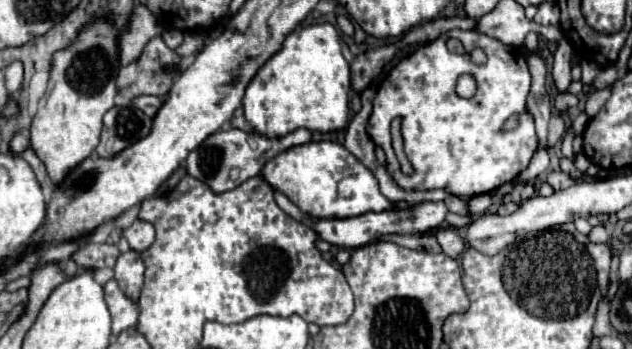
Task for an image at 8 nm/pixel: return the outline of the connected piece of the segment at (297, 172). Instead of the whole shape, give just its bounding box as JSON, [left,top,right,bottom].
[261,141,391,219]

